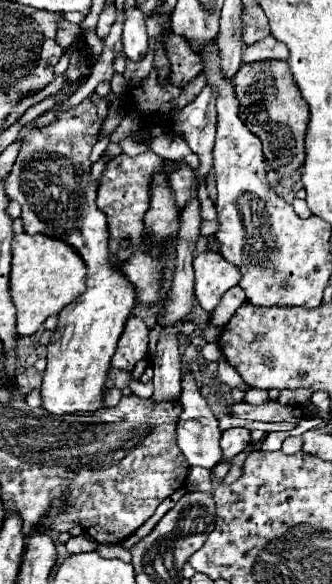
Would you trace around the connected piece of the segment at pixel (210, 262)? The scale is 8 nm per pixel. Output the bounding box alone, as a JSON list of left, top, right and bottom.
[194,252,240,312]

